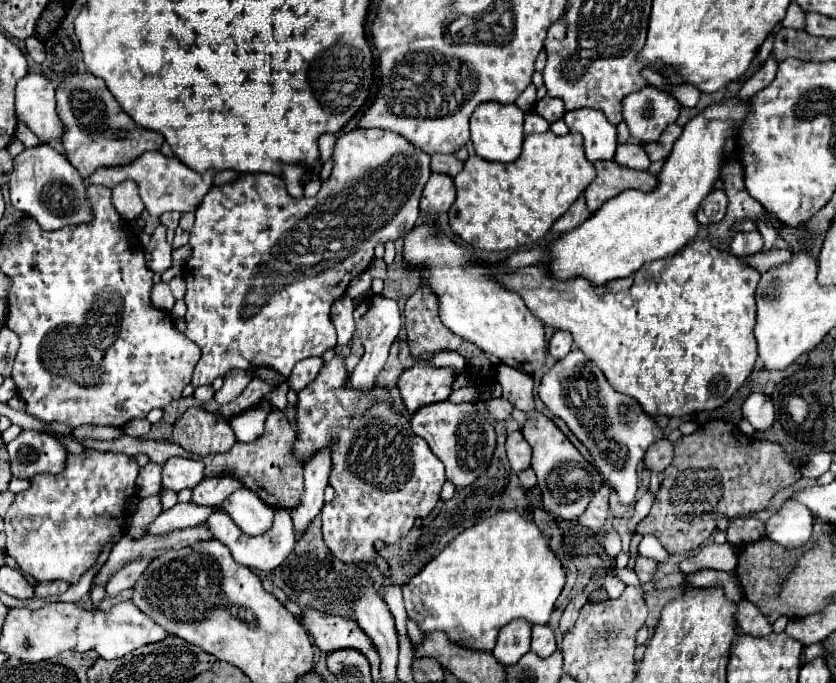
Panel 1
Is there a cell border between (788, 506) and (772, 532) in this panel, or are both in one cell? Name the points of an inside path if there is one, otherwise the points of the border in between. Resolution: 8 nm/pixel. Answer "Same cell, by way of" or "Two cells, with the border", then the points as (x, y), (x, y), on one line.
Same cell, by way of (778, 531)

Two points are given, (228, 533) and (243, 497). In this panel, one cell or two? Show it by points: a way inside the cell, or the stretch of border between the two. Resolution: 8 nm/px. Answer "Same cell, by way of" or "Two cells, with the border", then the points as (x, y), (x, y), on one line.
Two cells, with the border (223, 511), (223, 513), (227, 513), (243, 533), (259, 536), (261, 533), (266, 533), (271, 529), (274, 510)

